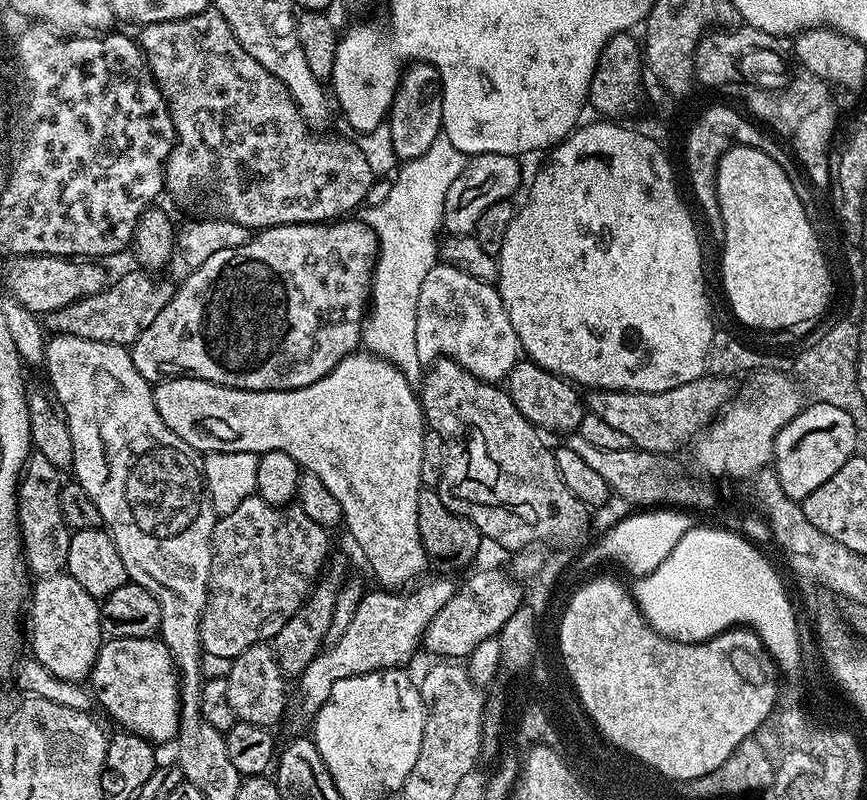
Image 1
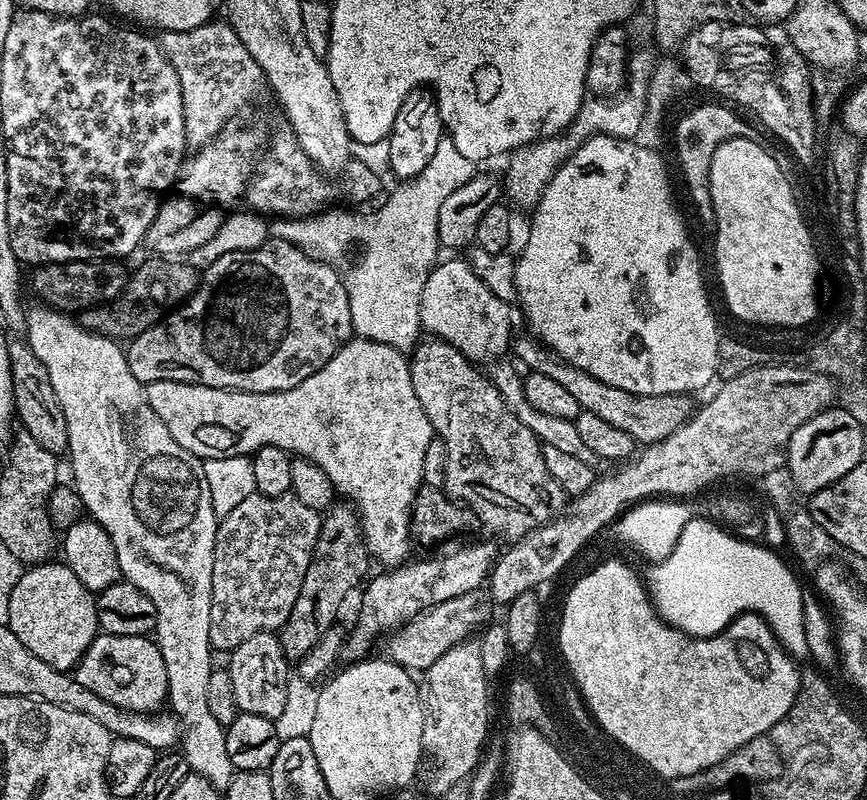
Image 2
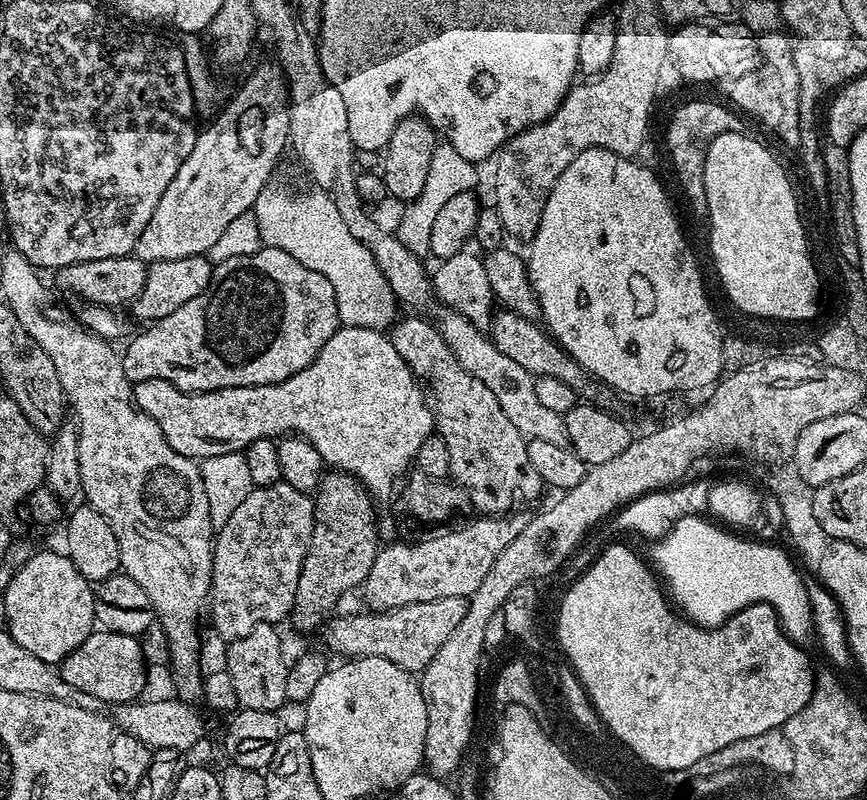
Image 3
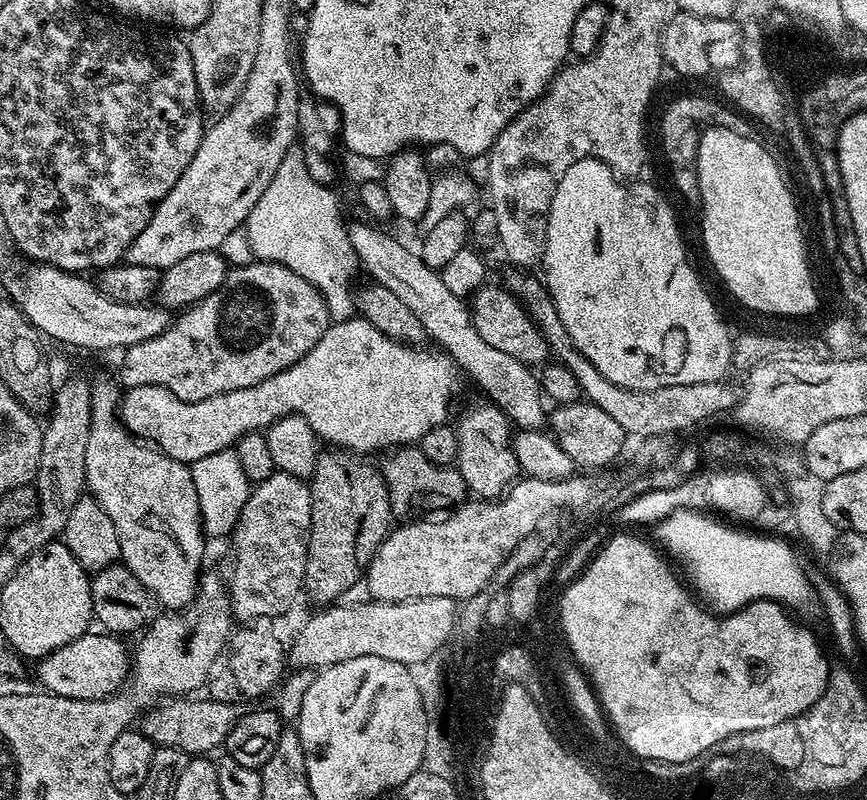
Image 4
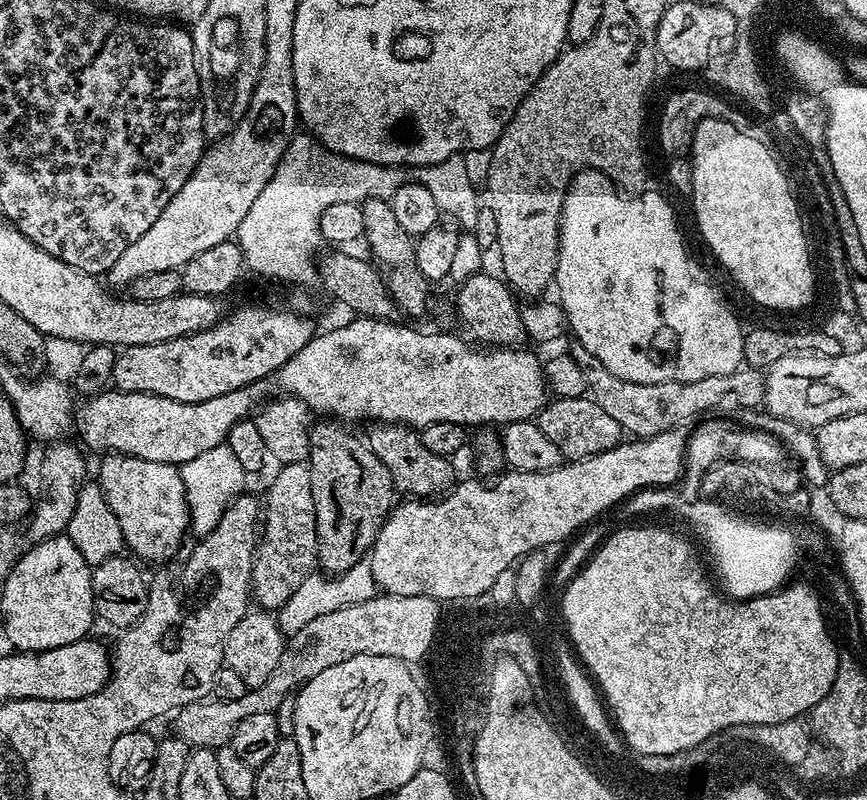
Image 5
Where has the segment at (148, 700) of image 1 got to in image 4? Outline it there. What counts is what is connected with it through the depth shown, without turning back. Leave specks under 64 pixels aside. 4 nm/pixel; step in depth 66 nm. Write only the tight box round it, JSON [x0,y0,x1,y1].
[36,630,130,700]

